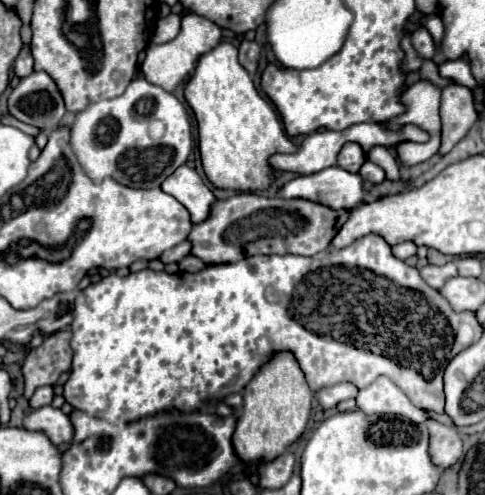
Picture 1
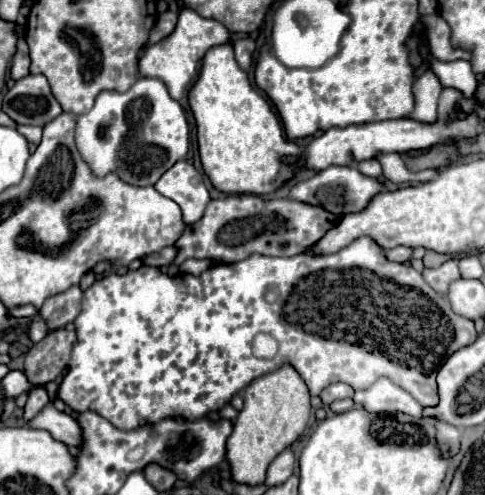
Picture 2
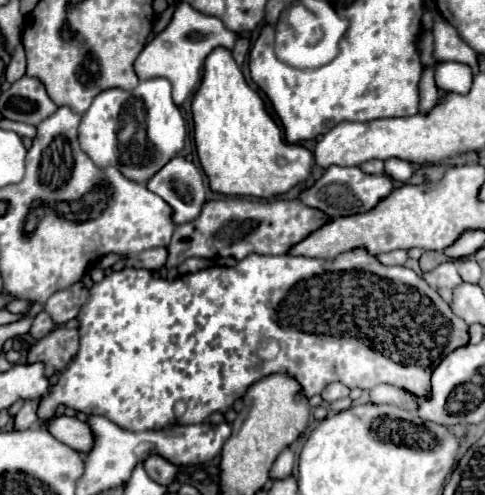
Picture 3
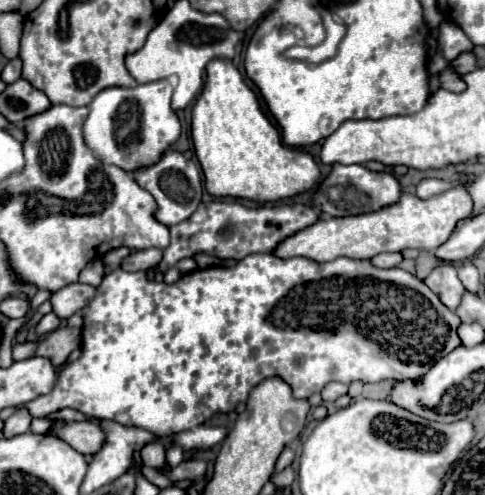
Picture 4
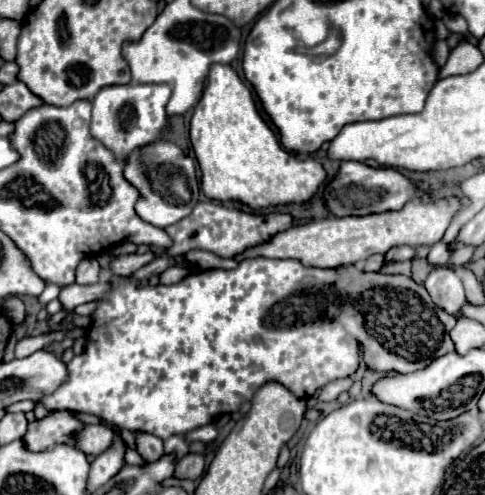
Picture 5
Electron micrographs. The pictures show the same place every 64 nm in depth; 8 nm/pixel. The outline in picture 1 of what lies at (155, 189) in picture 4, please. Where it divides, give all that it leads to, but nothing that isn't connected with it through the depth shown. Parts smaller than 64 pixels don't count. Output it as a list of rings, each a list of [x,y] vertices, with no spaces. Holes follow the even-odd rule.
[[[180,166],[168,180],[164,180],[162,190],[172,194],[188,208],[194,224],[204,222],[210,216],[212,204],[216,202],[212,190],[204,184],[204,180],[196,174],[196,170],[188,166]]]

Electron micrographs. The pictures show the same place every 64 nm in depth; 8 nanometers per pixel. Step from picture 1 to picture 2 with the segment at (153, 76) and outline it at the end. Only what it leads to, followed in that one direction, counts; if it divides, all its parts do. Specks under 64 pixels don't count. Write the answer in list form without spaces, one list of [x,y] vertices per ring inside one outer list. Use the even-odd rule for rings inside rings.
[[[184,8],[178,16],[178,26],[176,26],[174,34],[144,50],[144,54],[140,58],[140,76],[156,78],[156,80],[164,82],[170,96],[178,100],[194,84],[198,70],[200,70],[200,60],[204,58],[204,52],[208,52],[216,44],[226,44],[228,40],[230,40],[230,34],[220,22],[202,18],[194,10]]]

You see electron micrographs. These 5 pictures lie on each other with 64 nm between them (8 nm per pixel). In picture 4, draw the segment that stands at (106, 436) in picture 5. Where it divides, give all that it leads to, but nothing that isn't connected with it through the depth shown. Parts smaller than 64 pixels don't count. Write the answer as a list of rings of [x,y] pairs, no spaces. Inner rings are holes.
[[[92,420],[88,422],[64,422],[60,428],[54,430],[54,436],[70,444],[84,456],[92,456],[104,444],[104,432]]]

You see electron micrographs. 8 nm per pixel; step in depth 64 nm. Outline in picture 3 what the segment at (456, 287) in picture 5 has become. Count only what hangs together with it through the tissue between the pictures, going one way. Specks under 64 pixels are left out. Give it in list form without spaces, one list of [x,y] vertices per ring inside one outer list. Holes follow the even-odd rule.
[[[454,260],[444,262],[444,264],[440,264],[438,268],[434,268],[434,270],[430,270],[430,272],[424,272],[424,280],[426,280],[446,302],[452,300],[452,288],[462,282]]]

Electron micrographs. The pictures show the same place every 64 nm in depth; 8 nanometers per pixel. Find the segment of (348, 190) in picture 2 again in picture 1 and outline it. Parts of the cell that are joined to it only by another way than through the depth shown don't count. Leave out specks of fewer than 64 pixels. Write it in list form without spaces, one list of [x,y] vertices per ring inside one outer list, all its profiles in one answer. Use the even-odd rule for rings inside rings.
[[[332,166],[310,176],[292,178],[278,190],[278,194],[282,198],[304,198],[320,202],[336,210],[352,210],[362,204],[366,196],[366,184],[360,174],[350,174]]]

